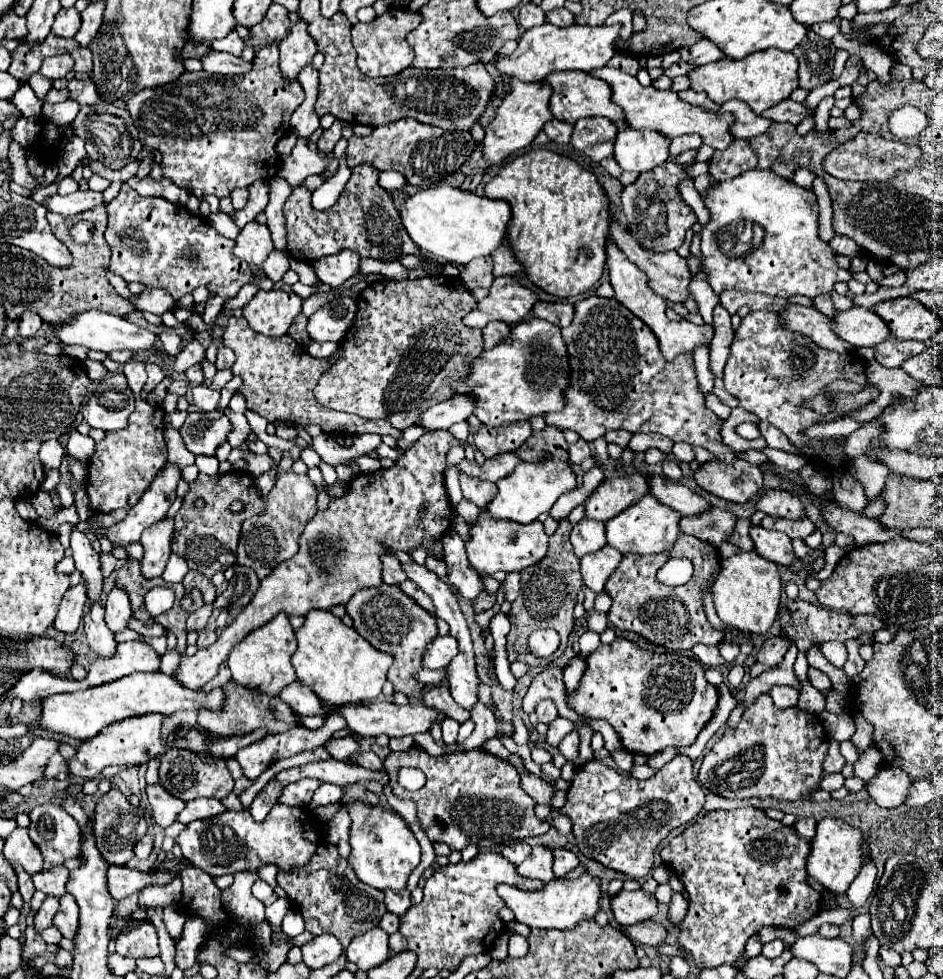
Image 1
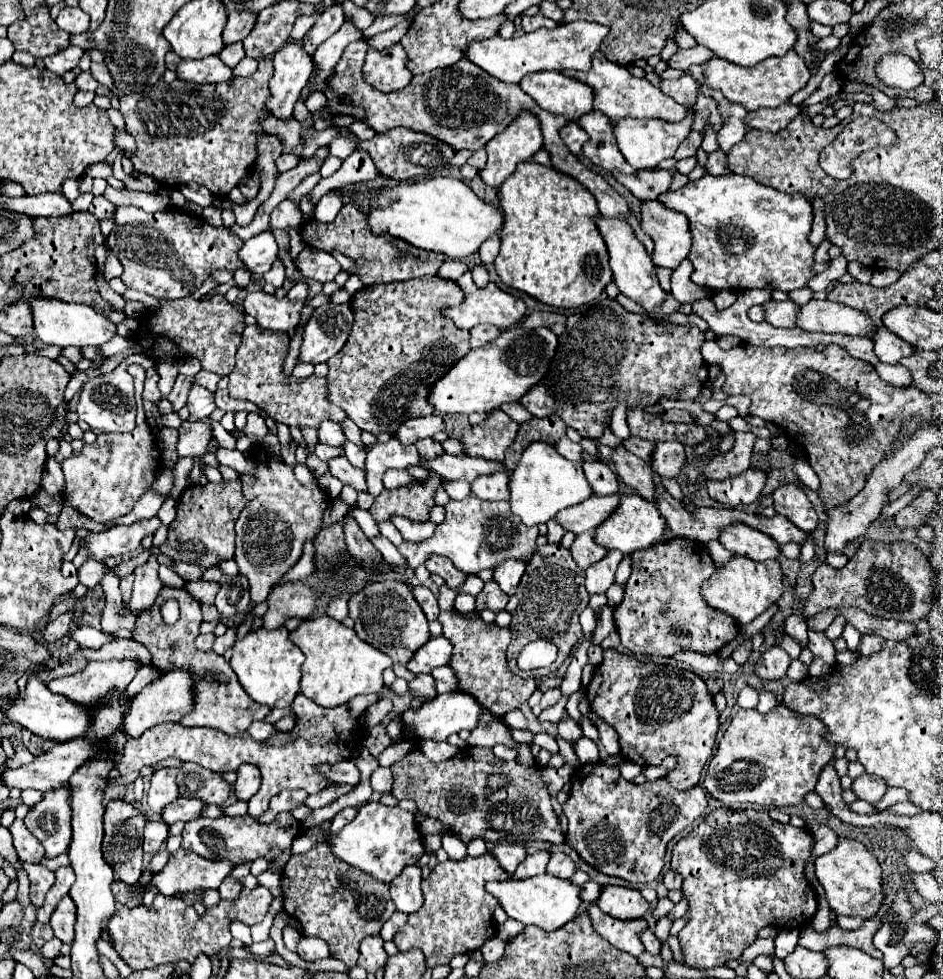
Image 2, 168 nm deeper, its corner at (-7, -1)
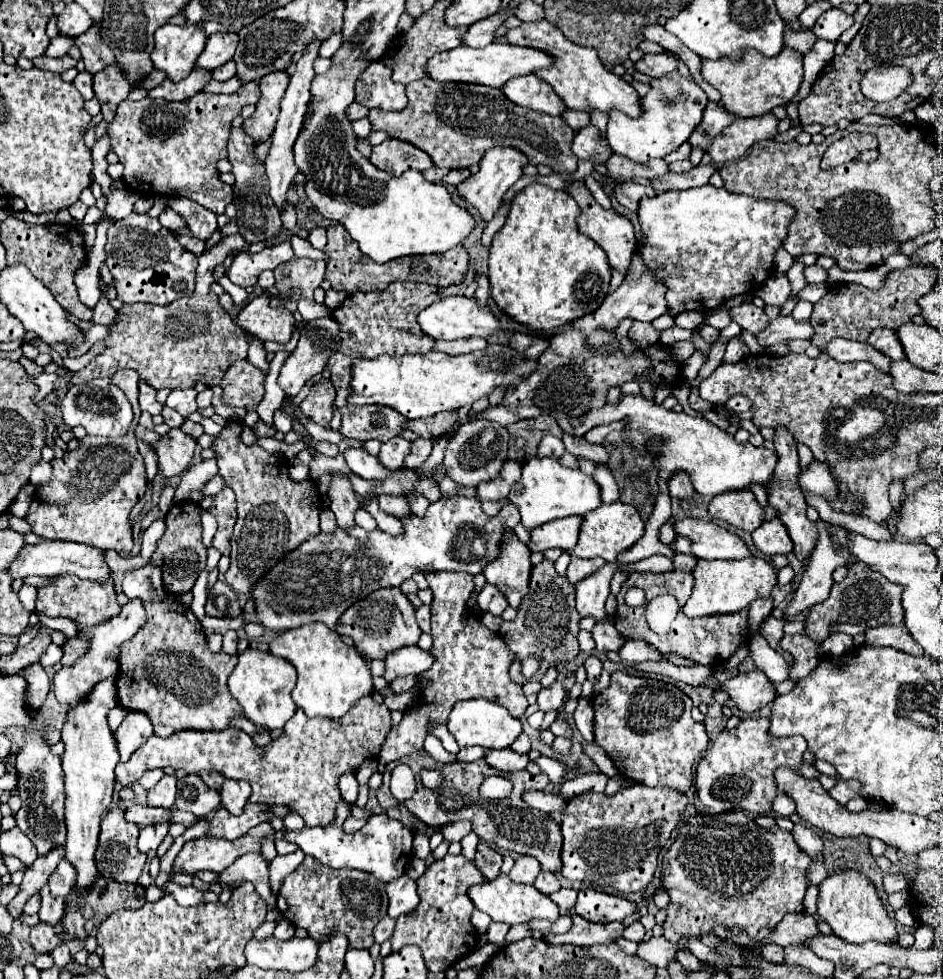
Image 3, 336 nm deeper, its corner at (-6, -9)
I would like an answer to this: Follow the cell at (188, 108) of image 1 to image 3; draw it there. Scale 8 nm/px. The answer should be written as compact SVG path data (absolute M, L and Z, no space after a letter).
M256 81L244 83L236 93L232 95L208 95L208 93L196 93L194 97L178 103L168 101L156 101L156 99L142 99L142 101L122 101L116 109L116 115L112 123L108 123L108 135L110 135L110 151L118 155L118 161L124 165L124 183L128 189L140 193L140 195L180 195L196 201L204 209L214 211L216 215L222 215L226 205L232 203L232 189L230 185L224 185L218 181L216 161L226 157L226 143L230 137L230 123L236 115L240 115L244 105L256 105L260 97L260 89Z

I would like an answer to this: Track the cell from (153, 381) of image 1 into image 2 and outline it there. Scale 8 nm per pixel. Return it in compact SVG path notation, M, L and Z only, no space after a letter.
M155 367L147 369L147 379L145 379L145 391L143 391L143 399L149 399L153 403L157 403L161 399L161 393L157 389L157 381L159 381L159 375L155 371Z

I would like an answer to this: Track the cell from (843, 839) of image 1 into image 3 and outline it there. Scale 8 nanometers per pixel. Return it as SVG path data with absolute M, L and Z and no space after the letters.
M842 871L840 875L826 877L820 885L820 899L818 899L818 915L824 919L832 933L848 943L898 943L896 923L890 921L884 903L878 899L874 885L858 871Z

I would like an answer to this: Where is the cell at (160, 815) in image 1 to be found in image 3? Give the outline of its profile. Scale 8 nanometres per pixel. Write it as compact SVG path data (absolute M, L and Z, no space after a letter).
M164 775L150 791L148 791L148 805L170 809L176 799L176 777Z

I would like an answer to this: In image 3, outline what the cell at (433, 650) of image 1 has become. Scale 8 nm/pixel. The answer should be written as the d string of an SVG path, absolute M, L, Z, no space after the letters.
M408 647L408 649L396 649L396 653L388 653L384 659L386 671L384 679L390 683L396 677L404 675L420 675L422 671L432 667L434 657L428 651L422 651L418 647Z

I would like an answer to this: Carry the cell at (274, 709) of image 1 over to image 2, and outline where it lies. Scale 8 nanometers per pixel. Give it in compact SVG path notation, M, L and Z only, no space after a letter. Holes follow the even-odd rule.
M163 587L153 603L151 609L145 609L145 613L139 613L137 617L137 625L133 629L133 639L143 643L151 655L153 655L153 665L159 671L169 671L169 667L187 667L193 673L197 673L199 679L195 685L195 693L197 693L197 705L195 709L185 715L181 719L183 725L189 727L213 727L219 729L227 735L237 735L237 733L245 733L249 729L249 725L253 721L263 721L265 715L269 713L267 705L257 705L255 701L251 701L251 697L245 693L245 689L241 689L241 683L237 681L237 675L233 673L229 661L221 655L217 655L215 651L199 651L195 647L195 637L199 635L199 623L201 623L201 603L185 589L175 589L175 587ZM175 597L181 603L181 619L175 625L167 625L161 615L159 615L159 607L165 599Z

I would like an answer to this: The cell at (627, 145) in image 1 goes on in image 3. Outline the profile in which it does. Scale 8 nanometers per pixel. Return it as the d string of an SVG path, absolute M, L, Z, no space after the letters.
M678 71L656 77L650 81L650 91L640 99L640 117L628 117L614 109L612 113L608 113L608 143L616 153L626 155L636 163L646 163L654 157L666 157L668 153L676 151L684 141L688 141L690 133L702 121L706 103L706 93L694 81L682 77Z

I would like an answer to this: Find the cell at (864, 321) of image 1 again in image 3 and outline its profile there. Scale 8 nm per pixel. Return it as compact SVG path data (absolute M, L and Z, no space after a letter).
M788 315L788 317L770 319L768 329L762 329L754 337L762 347L770 347L786 339L810 339L812 335L814 335L814 328L810 323L798 323Z

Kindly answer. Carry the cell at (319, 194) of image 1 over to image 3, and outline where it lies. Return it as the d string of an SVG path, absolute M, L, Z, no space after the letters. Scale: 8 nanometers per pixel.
M316 227L316 229L310 233L308 241L310 241L310 245L312 245L314 249L324 249L324 245L326 245L326 229L324 229L324 227Z

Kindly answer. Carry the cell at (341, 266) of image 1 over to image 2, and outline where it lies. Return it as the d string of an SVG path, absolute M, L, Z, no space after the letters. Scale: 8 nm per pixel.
M305 247L297 255L297 269L307 279L315 279L319 283L327 283L327 281L335 279L335 275L341 271L341 265L337 263L337 259L331 253Z

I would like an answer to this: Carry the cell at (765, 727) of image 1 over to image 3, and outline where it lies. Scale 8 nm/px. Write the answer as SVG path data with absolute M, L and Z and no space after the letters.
M748 717L742 719L732 731L722 731L716 741L710 743L706 753L694 771L696 797L692 805L698 813L718 815L730 811L750 811L750 813L770 813L772 799L780 795L772 781L772 771L778 765L796 767L802 763L806 751L804 737L782 737L774 739L768 735L770 719L768 717Z

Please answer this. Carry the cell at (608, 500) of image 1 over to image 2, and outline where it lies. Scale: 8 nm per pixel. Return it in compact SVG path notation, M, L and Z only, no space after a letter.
M613 493L605 497L591 495L583 503L557 513L557 521L567 531L581 535L589 529L597 529L597 525L601 525L601 521L605 521L605 517L609 517L609 513L617 509L617 501L621 501L621 493Z

